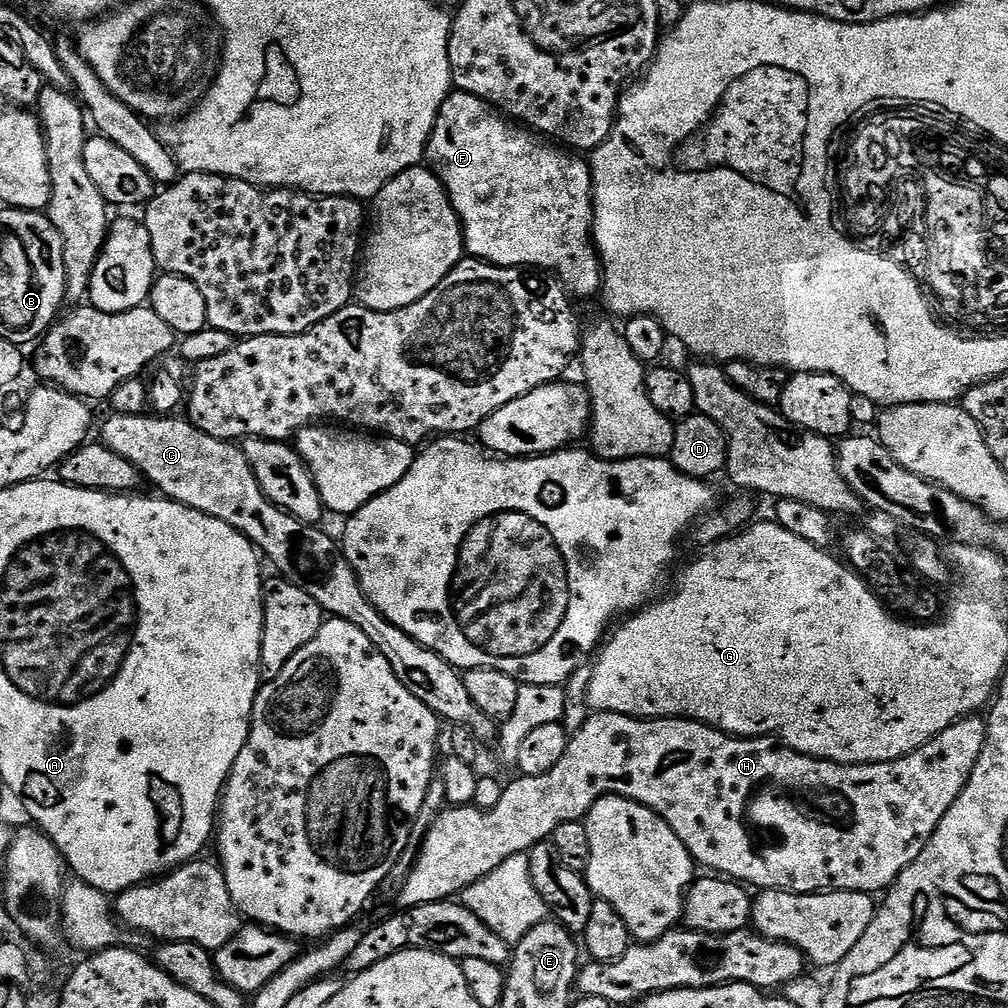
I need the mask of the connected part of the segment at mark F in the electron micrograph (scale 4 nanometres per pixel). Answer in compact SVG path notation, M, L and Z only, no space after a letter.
M453 90L449 92L448 97L445 98L440 107L436 125L428 139L426 160L432 171L436 173L436 177L444 183L444 189L448 191L448 197L456 211L456 217L460 219L460 226L464 229L464 247L469 257L484 260L487 264L496 264L499 268L518 268L521 270L544 270L540 268L549 268L573 297L592 296L595 292L597 295L602 288L600 253L596 251L591 237L592 169L585 161L584 164L580 160L572 161L567 154L569 155L563 147L557 146L555 143L541 138L527 127L505 118L482 98L478 98L469 92Z

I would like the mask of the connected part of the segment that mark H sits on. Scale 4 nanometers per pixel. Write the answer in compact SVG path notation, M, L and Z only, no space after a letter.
M592 712L588 720L577 733L570 736L566 746L566 754L562 754L558 766L554 770L546 770L546 774L537 776L520 776L511 785L505 787L502 794L502 802L498 806L487 810L475 806L465 806L462 808L445 807L443 812L438 814L438 818L430 826L430 830L424 836L419 845L420 853L416 856L416 865L413 863L409 867L407 876L404 877L400 888L400 908L413 908L419 904L429 904L439 900L447 900L455 897L457 894L470 884L474 884L484 876L490 874L502 863L506 862L512 855L522 855L532 851L535 844L543 844L551 837L552 831L562 822L571 820L583 821L588 815L590 806L598 802L604 796L621 796L627 800L638 802L646 806L663 818L678 834L680 841L686 846L686 850L691 854L693 861L700 864L704 870L711 870L724 878L731 878L745 886L751 886L756 890L767 890L773 888L779 892L822 892L825 890L835 890L837 892L867 892L869 894L883 893L892 887L896 880L922 854L926 842L934 834L938 822L954 806L958 794L966 786L974 766L984 749L984 743L988 737L988 726L985 717L980 714L964 716L960 720L953 722L942 734L930 738L926 746L914 750L897 760L882 762L881 764L835 764L829 760L815 760L812 756L804 756L800 752L785 746L779 739L771 736L754 736L751 738L741 738L739 736L729 736L727 732L720 731L719 728L712 728L708 724L702 724L698 720L689 720L687 718L637 718L634 716L623 716L617 712Z

